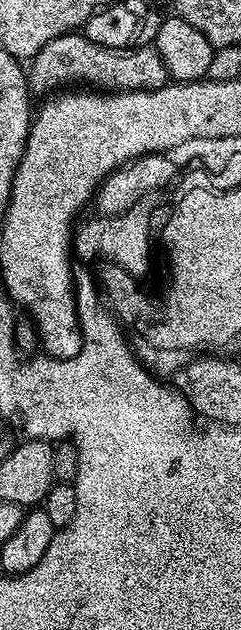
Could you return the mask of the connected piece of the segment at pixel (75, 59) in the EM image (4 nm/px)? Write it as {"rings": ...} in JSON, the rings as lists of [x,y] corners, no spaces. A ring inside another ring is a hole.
{"rings":[[[80,31],[63,33],[50,39],[50,43],[46,43],[46,47],[31,58],[26,72],[29,90],[33,94],[43,95],[52,95],[65,87],[75,86],[72,85],[75,81],[81,81],[84,84],[81,86],[110,93],[123,93],[130,89],[160,89],[170,81],[162,55],[158,55],[152,45],[137,49],[111,49],[94,43]]]}

